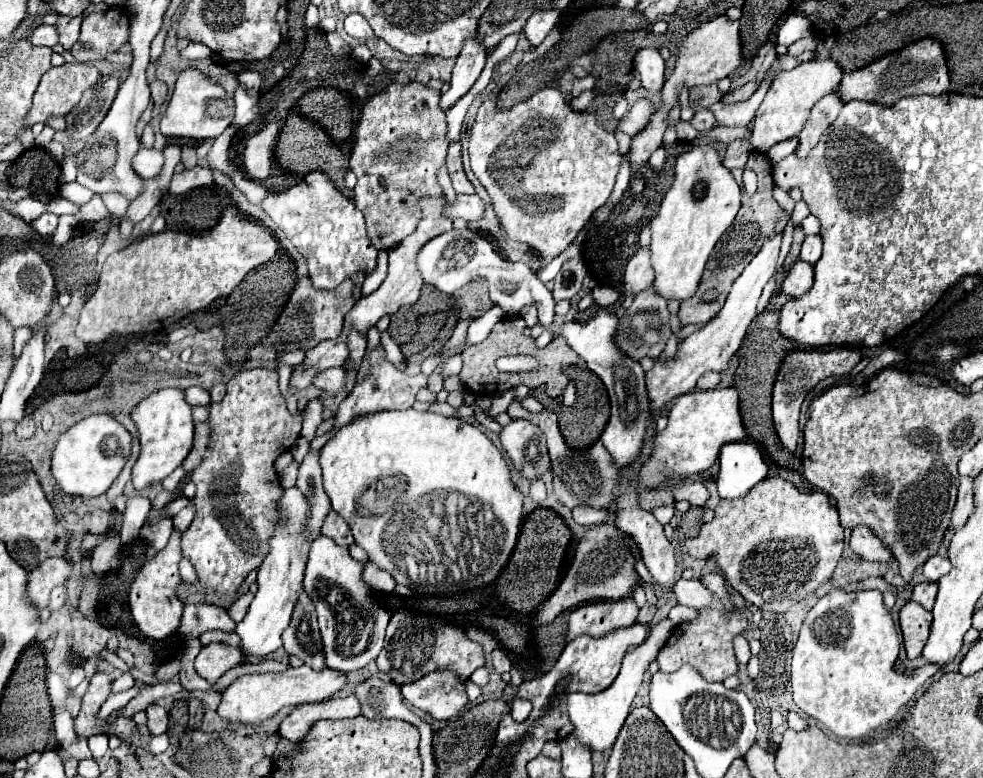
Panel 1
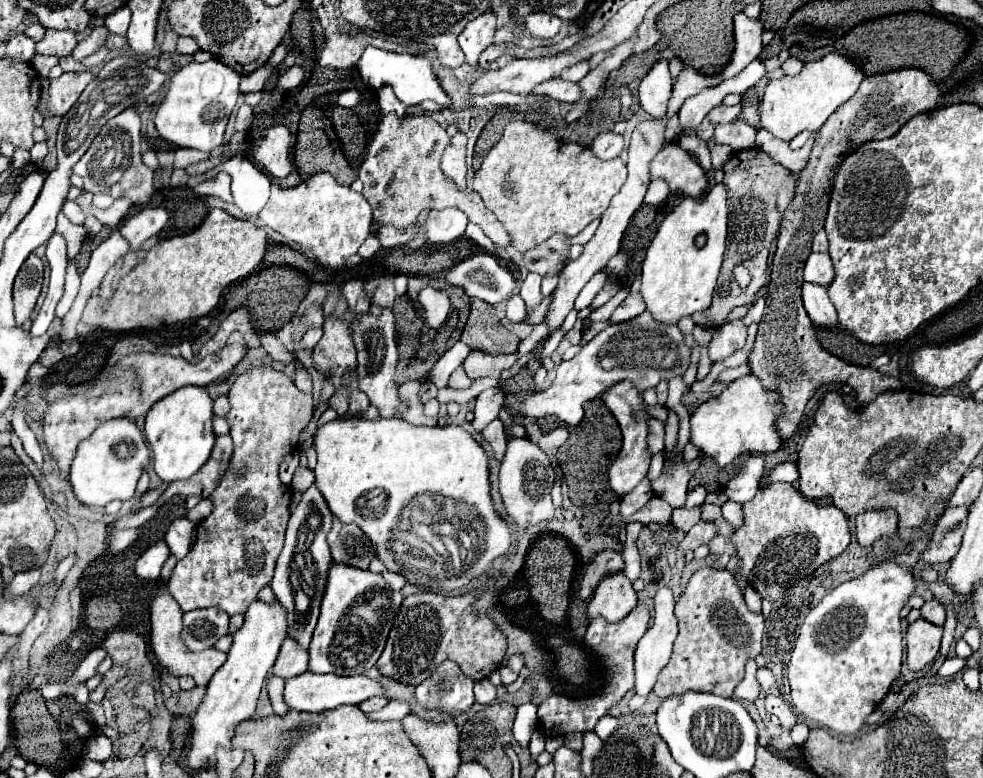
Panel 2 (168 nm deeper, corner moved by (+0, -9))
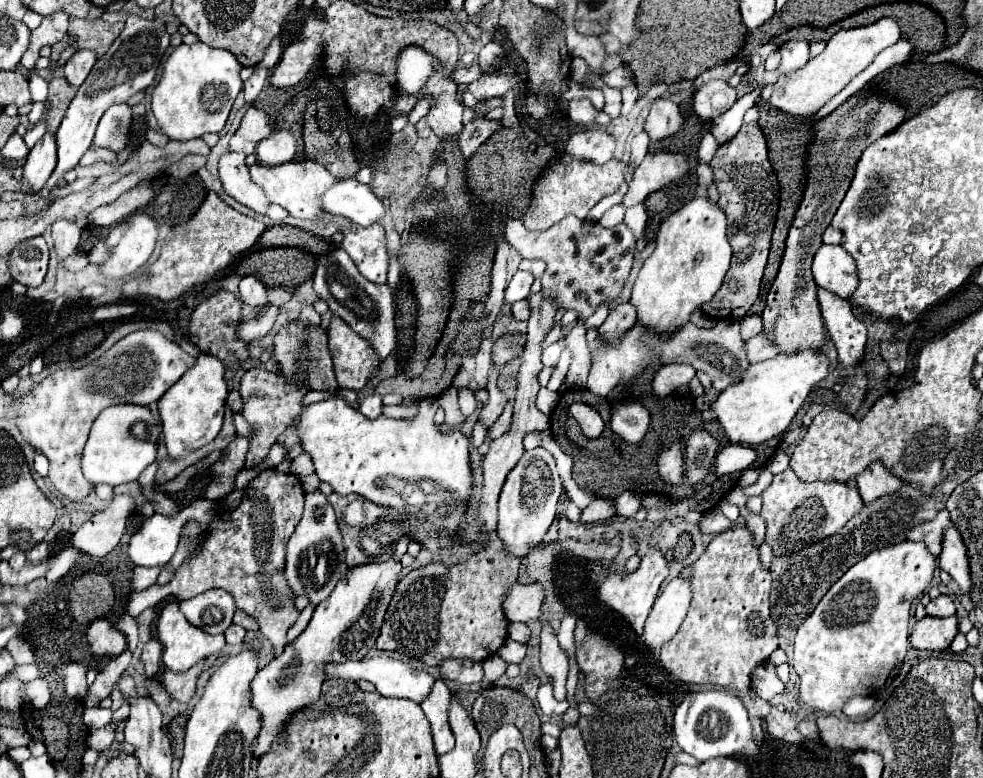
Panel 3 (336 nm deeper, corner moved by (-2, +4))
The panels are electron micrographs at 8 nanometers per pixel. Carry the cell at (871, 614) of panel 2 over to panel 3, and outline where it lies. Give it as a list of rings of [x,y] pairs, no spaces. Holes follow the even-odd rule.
[[[900,542],[900,544],[894,544],[894,546],[886,546],[882,550],[876,550],[872,554],[868,554],[868,560],[860,560],[856,562],[824,596],[822,600],[818,602],[816,610],[798,626],[798,632],[796,632],[796,638],[794,638],[794,654],[792,654],[792,666],[796,670],[796,674],[800,676],[800,700],[804,704],[808,704],[810,708],[818,710],[818,712],[826,712],[826,714],[840,714],[844,704],[854,698],[854,696],[870,696],[874,694],[878,688],[884,686],[886,678],[890,676],[892,668],[896,664],[900,664],[906,656],[906,650],[908,650],[908,618],[910,618],[910,606],[912,606],[912,600],[922,596],[924,590],[930,586],[930,580],[934,576],[934,570],[936,570],[936,558],[928,552],[928,548],[924,548],[924,544],[920,542]]]

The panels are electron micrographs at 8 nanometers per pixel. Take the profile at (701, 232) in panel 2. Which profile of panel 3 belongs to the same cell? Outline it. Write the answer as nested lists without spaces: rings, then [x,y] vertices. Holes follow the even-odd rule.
[[[708,196],[692,198],[660,224],[656,248],[638,272],[630,298],[638,308],[638,322],[658,332],[674,332],[684,326],[690,314],[712,300],[722,286],[730,256],[732,248],[726,240],[724,210]]]

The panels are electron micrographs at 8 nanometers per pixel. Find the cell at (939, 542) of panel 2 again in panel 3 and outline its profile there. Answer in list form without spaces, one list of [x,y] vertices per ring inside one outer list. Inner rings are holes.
[[[944,508],[944,510],[938,512],[938,516],[936,516],[934,520],[924,522],[924,524],[912,528],[912,530],[908,532],[908,540],[924,542],[934,556],[940,556],[944,532],[946,532],[946,528],[950,528],[950,526],[952,526],[952,518],[950,518],[950,512]]]

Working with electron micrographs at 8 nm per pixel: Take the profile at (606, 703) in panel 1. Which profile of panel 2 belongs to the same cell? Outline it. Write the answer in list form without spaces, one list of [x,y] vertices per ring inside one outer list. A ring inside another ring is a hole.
[[[658,589],[656,597],[654,597],[654,623],[652,627],[644,633],[644,637],[640,639],[638,647],[636,647],[636,683],[634,683],[634,691],[638,695],[648,695],[656,683],[658,673],[664,669],[664,665],[668,663],[670,655],[672,655],[672,645],[674,639],[678,635],[678,619],[674,615],[674,593],[670,589]]]

